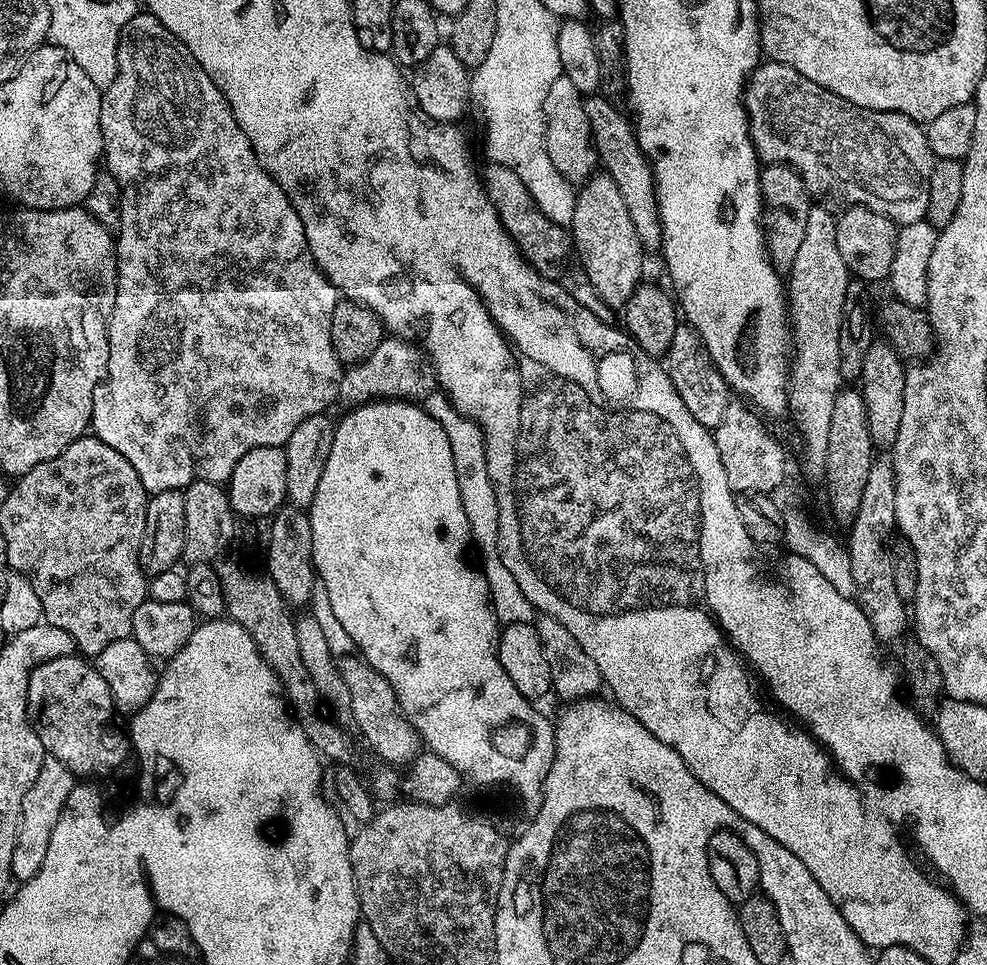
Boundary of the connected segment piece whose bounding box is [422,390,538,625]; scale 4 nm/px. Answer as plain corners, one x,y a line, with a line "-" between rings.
439,390
428,395
422,402
422,407
426,414
430,414
430,418
438,422
438,426
442,426
446,439
450,441
450,454
454,454
454,474
458,478
458,494
462,494
462,510
466,510
471,543
480,547
480,556
484,559
482,571
488,583
488,593
497,620
501,625
533,623
538,613
526,594
522,594
522,586
514,582
514,574
506,570
498,550
498,502
494,494
494,482
490,482
490,470
486,466
486,446
480,426
467,416
460,415
447,396

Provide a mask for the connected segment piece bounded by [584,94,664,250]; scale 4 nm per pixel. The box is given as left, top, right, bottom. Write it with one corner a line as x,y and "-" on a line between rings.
592,94
585,99
584,109
592,131
592,147
596,150
603,171
614,178
614,186
622,194
622,203
634,222
634,230
638,230
640,245
646,250
660,248
660,240
664,237
660,225
660,207
656,201
656,183
652,177
652,168
642,154
636,141
636,130
633,121
624,116
604,97
604,94

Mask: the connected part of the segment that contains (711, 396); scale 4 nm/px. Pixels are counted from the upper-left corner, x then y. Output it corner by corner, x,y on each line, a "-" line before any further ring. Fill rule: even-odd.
687,326
676,327
674,342
670,342
666,357
666,371
674,390
678,390
678,398
686,402
686,410
690,410
692,417
704,428
716,429
718,422
722,422
722,414
726,414
728,409
730,389
694,329

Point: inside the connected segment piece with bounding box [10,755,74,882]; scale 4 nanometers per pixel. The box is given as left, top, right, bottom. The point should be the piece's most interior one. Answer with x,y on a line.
42,807

